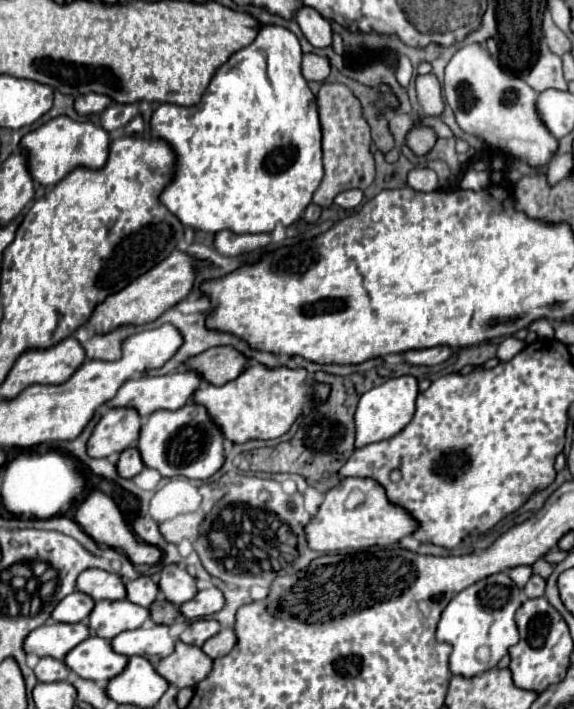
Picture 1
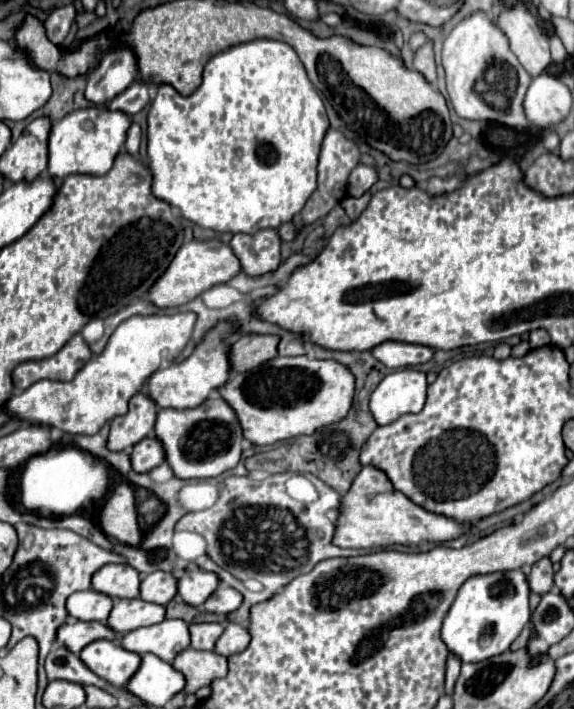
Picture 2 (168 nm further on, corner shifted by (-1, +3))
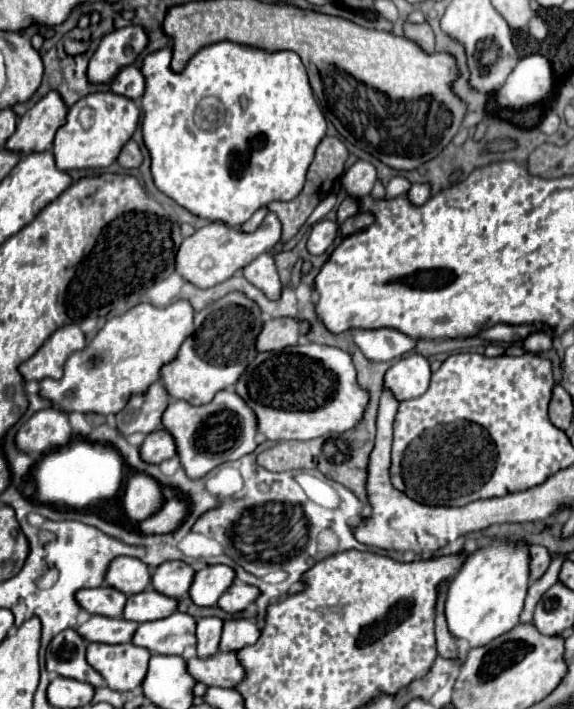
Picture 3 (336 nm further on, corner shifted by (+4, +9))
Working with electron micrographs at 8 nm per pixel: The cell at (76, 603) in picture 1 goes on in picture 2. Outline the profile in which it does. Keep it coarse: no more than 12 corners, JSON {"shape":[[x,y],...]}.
{"shape":[[93,589],[67,599],[79,621],[107,621],[113,599]]}

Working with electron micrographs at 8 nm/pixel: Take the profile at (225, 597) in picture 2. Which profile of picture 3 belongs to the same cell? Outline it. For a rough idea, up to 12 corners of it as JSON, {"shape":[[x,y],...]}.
{"shape":[[234,581],[218,599],[226,613],[246,609],[258,589]]}

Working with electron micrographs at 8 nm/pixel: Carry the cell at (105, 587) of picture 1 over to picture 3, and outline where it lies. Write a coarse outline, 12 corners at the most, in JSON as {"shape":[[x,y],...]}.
{"shape":[[116,557],[106,585],[134,595],[150,585],[140,559]]}

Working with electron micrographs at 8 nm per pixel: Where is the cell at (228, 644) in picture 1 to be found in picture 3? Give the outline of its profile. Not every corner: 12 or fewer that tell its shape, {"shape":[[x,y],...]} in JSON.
{"shape":[[228,619],[220,651],[254,645],[260,627],[250,619]]}

